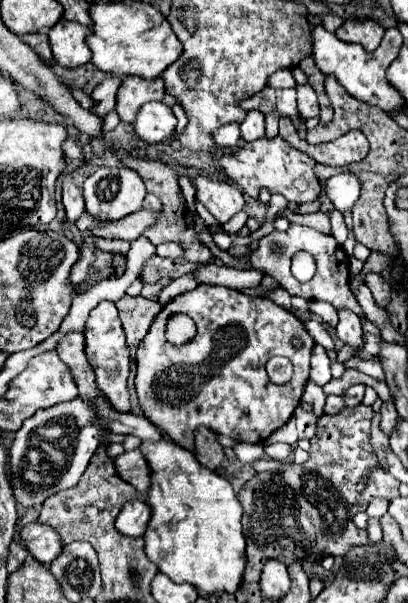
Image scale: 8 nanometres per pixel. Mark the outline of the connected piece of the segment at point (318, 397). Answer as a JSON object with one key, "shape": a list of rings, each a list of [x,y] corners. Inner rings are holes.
{"shape":[[[313,380],[307,382],[305,390],[303,390],[303,402],[311,402],[313,410],[317,416],[323,416],[323,404],[325,404],[325,392],[321,386],[317,386]]]}

